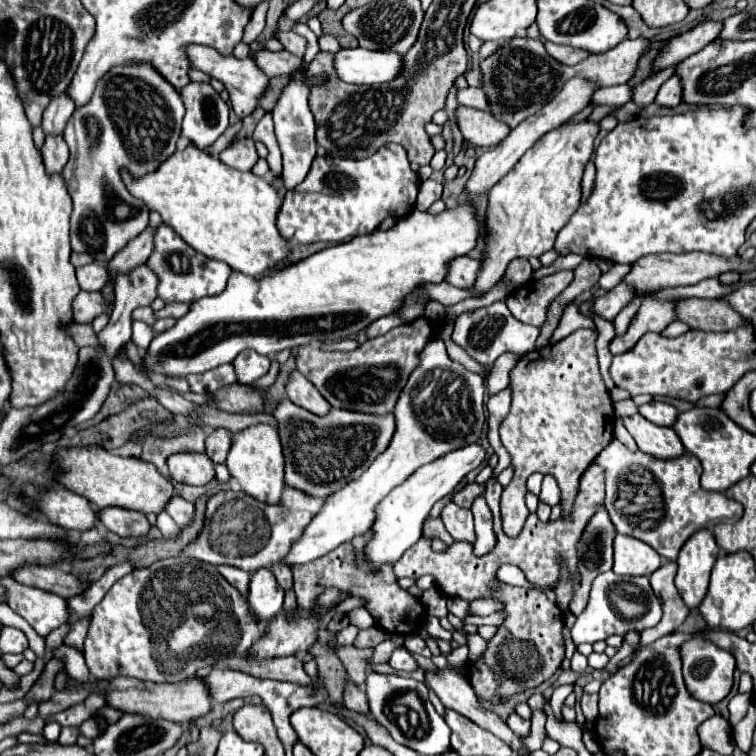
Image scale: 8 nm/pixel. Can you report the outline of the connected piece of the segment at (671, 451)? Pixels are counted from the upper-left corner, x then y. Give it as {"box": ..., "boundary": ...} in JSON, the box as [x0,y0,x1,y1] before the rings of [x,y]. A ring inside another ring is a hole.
{"box":[620,413,684,459],"boundary":[[[640,413],[628,417],[620,417],[624,427],[630,431],[640,451],[656,457],[656,459],[674,459],[684,455],[684,445],[672,427],[660,427],[644,419]]]}

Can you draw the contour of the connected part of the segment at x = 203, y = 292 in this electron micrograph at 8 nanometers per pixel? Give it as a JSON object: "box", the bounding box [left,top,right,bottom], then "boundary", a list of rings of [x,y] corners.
{"box":[146,225,232,305],"boundary":[[[160,225],[154,233],[154,251],[148,257],[146,265],[152,269],[152,273],[158,277],[158,297],[170,305],[170,303],[194,303],[202,297],[218,295],[226,289],[226,281],[232,273],[232,269],[216,259],[208,259],[202,253],[194,251],[188,243],[184,243],[168,225]]]}

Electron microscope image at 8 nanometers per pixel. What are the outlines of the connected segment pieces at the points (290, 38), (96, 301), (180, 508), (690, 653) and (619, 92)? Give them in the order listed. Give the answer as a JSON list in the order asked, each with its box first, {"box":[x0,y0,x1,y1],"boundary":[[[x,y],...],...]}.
[{"box":[272,29,306,57],"boundary":[[[276,29],[272,33],[272,37],[278,39],[284,45],[286,51],[290,51],[290,53],[294,53],[298,57],[304,57],[304,51],[306,51],[306,39],[304,37],[296,35],[292,31],[280,31],[280,29]]]},{"box":[72,291,112,323],"boundary":[[[80,291],[72,301],[72,313],[74,313],[76,323],[90,323],[94,317],[98,317],[100,313],[106,313],[108,309],[112,307],[106,305],[100,293]]]},{"box":[166,495,194,527],"boundary":[[[172,495],[168,499],[170,503],[166,505],[166,513],[180,525],[180,527],[186,527],[192,519],[192,511],[194,511],[194,505],[186,499],[182,499],[180,495]]]},{"box":[682,639,736,705],"boundary":[[[692,639],[692,641],[686,641],[682,645],[682,663],[684,663],[684,681],[686,681],[686,689],[702,703],[708,703],[708,705],[716,705],[720,703],[732,689],[732,681],[734,681],[734,667],[736,667],[736,661],[734,657],[716,647],[714,643],[710,641],[700,641],[700,639]]]},{"box":[590,85,630,107],"boundary":[[[616,85],[610,89],[598,89],[590,103],[600,107],[600,105],[610,105],[610,107],[622,107],[624,103],[630,101],[630,87],[628,85]]]}]

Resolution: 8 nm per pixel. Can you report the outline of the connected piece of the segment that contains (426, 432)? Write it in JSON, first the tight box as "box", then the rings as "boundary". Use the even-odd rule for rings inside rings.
{"box":[286,337,486,565],"boundary":[[[438,337],[428,341],[418,359],[420,365],[410,375],[394,409],[396,431],[390,445],[358,479],[328,497],[322,511],[310,521],[304,535],[286,555],[286,565],[310,563],[336,549],[340,543],[364,535],[366,529],[370,529],[370,521],[374,521],[374,507],[386,497],[386,493],[402,485],[402,481],[406,481],[418,467],[480,439],[486,423],[484,377],[452,361]]]}

